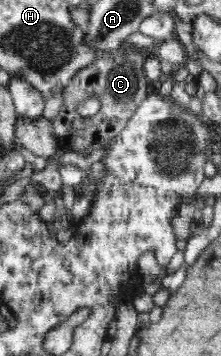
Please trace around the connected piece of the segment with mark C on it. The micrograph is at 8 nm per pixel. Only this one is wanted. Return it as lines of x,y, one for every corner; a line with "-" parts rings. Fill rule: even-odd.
128,43
102,59
95,59
87,68
79,69
62,90
63,104
53,120
58,142
66,146
66,151
79,154
97,154
97,160
105,156
107,147
127,126
127,120
135,114
147,95
149,79
145,75
143,64
146,52
-
96,96
100,100
100,109
90,117
81,117
77,113
79,102

